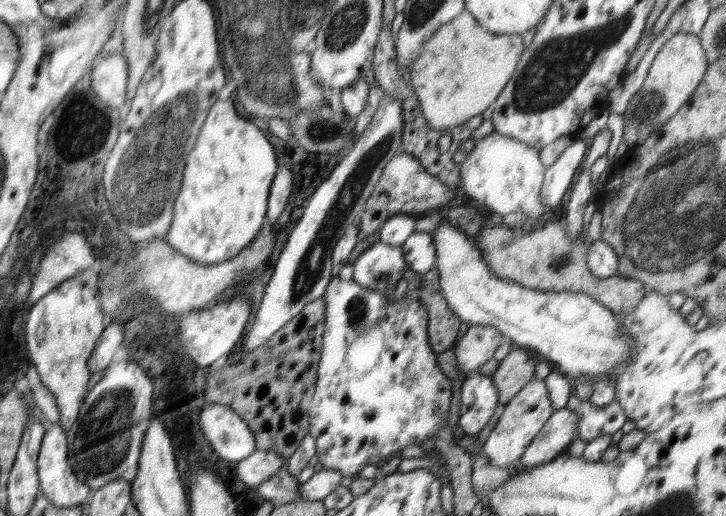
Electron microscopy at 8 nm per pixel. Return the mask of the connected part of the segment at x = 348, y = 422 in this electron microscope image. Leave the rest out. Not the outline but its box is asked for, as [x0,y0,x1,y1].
[309,274,452,477]

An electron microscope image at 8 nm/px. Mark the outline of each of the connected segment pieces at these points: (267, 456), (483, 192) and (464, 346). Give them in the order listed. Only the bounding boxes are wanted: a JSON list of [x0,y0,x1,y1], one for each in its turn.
[[237,449,286,489],[461,132,550,221],[454,325,505,382]]

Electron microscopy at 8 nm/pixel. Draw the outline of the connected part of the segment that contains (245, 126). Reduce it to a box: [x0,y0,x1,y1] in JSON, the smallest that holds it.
[165,98,278,266]

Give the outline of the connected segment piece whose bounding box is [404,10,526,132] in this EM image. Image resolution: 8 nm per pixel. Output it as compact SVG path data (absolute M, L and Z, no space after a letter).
M466 10L436 30L404 77L416 93L428 127L444 132L481 115L510 81L525 48L521 35L489 32Z

